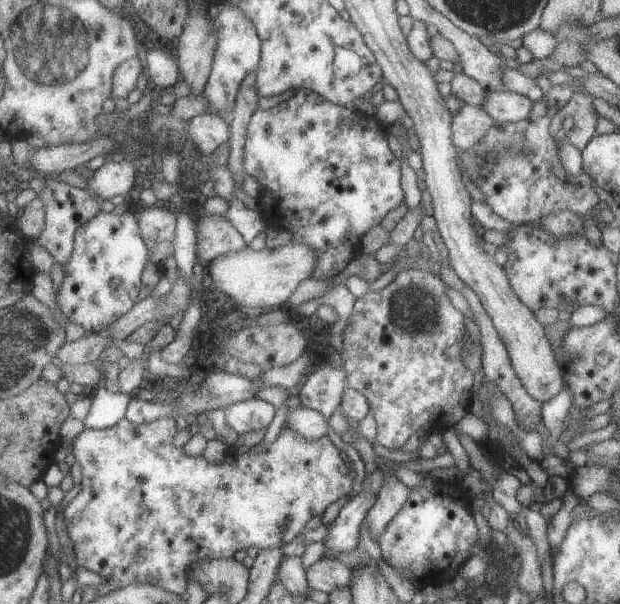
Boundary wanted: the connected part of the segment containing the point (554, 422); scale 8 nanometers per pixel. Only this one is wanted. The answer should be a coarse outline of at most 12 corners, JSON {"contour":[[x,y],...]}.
{"contour":[[566,386],[542,403],[543,422],[550,438],[542,442],[544,458],[564,431],[564,418],[572,408]]}

